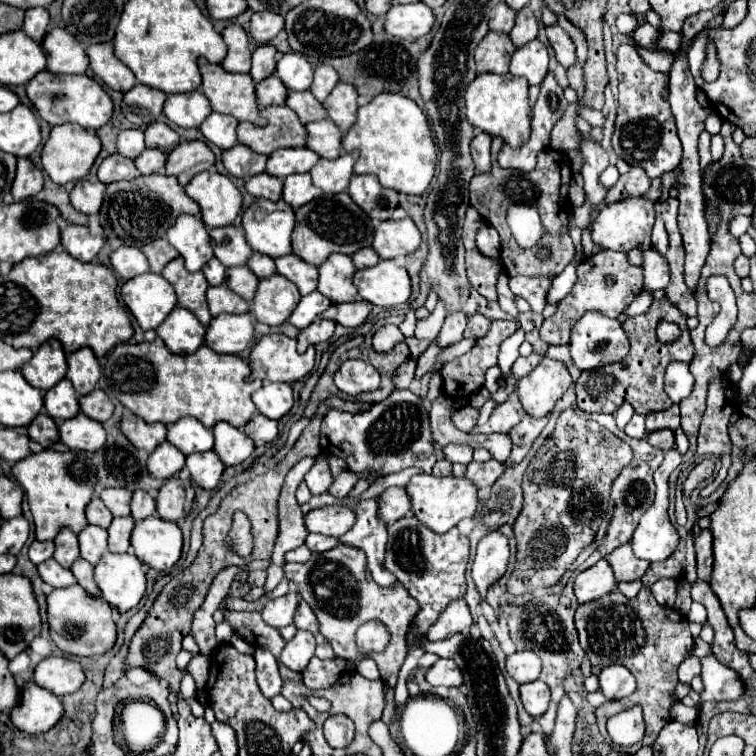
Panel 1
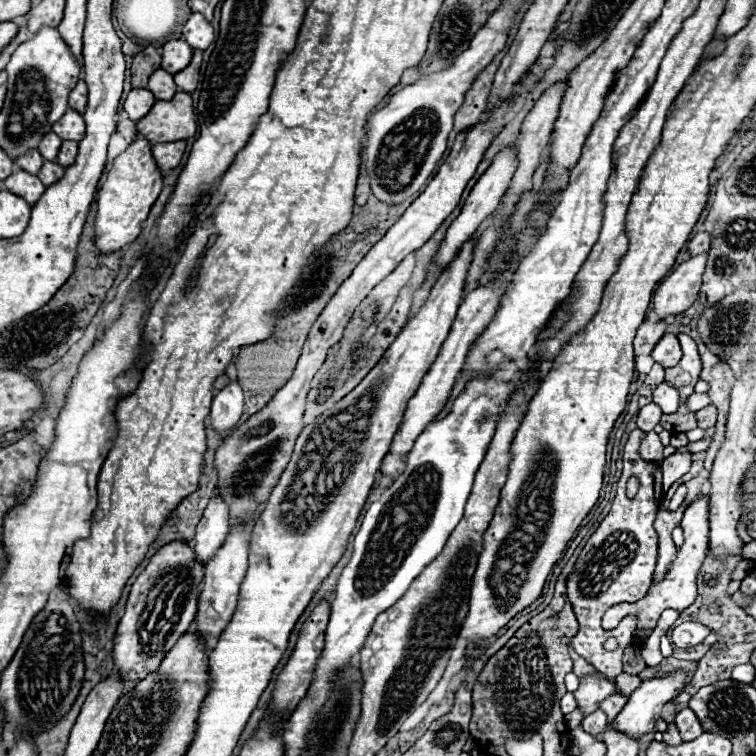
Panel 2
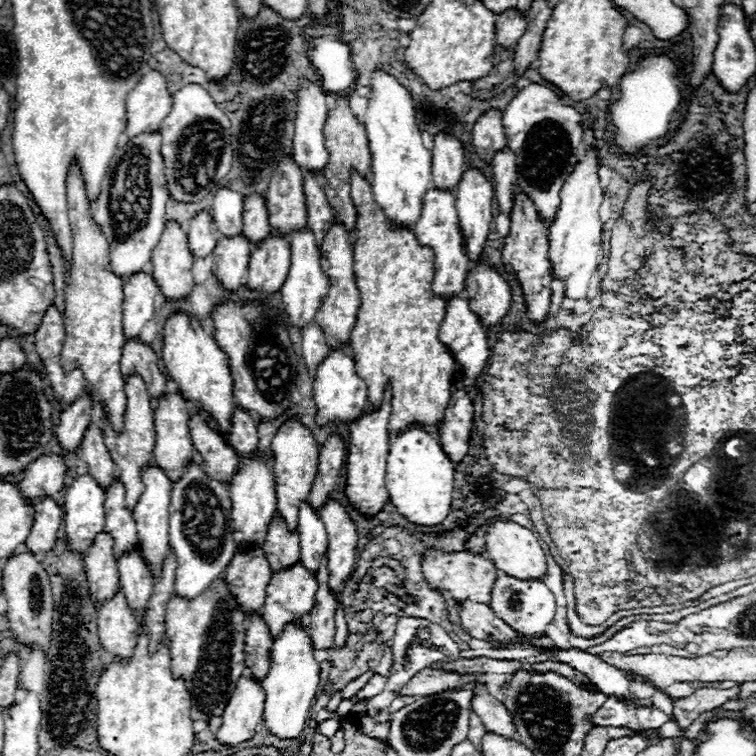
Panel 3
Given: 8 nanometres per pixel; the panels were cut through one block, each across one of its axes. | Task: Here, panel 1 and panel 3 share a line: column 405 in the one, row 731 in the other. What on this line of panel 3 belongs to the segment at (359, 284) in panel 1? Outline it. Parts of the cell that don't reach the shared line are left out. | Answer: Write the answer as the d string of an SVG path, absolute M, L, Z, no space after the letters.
M290 626L284 630L282 636L278 636L272 644L272 660L270 660L270 672L264 678L264 726L266 730L280 738L280 740L298 740L302 732L306 730L306 722L310 718L312 700L316 698L320 668L314 658L314 650L310 644L310 638L306 634L306 628L302 626Z

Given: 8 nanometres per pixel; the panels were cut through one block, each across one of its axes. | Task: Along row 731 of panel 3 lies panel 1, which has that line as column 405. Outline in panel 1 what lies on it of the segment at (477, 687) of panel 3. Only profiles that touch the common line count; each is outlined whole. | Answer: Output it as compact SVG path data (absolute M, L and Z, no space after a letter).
M390 486L380 494L380 520L392 524L410 514L412 504L404 486Z

